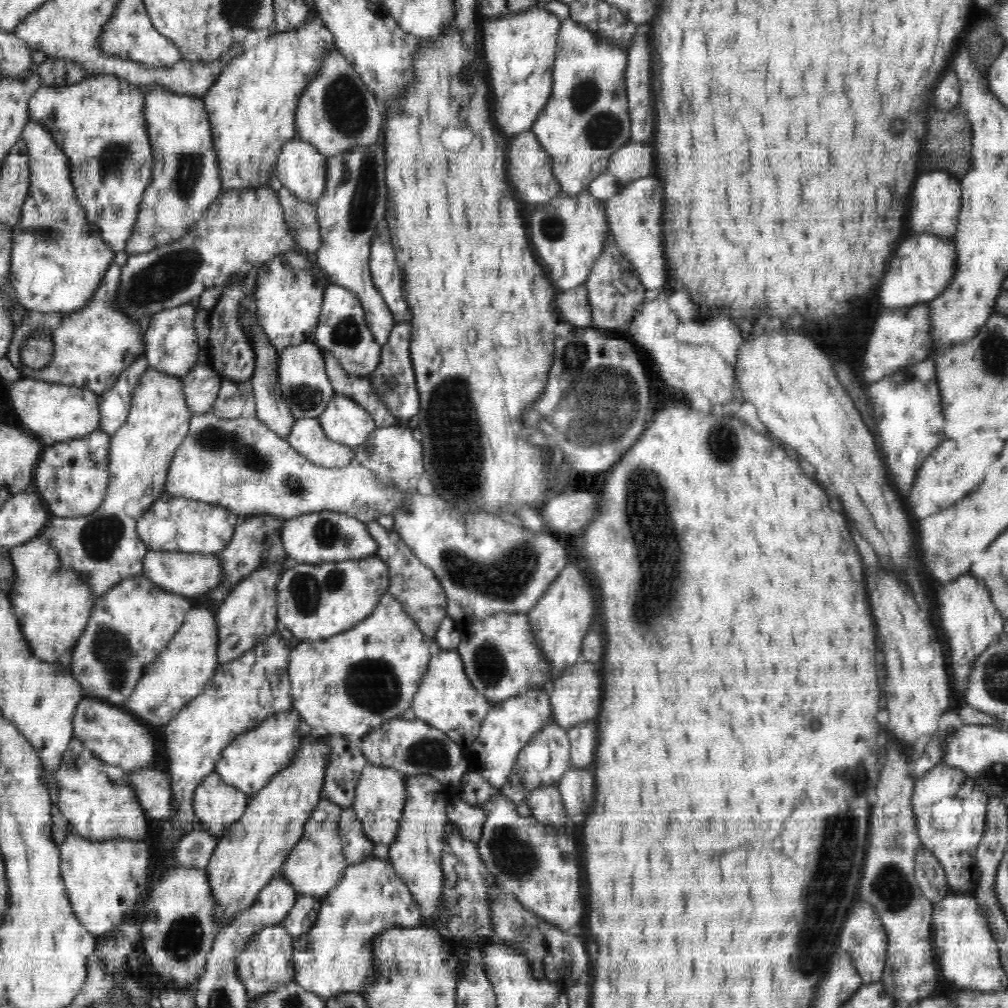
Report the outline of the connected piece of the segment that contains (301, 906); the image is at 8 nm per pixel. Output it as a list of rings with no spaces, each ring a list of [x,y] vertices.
[[[299,894],[294,906],[284,918],[282,925],[293,937],[306,934],[316,922],[321,909],[321,898]]]

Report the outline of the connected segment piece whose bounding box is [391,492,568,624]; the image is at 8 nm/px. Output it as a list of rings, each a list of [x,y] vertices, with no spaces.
[[[412,493],[391,514],[394,517],[393,531],[402,538],[414,553],[414,556],[424,565],[429,566],[435,577],[441,582],[441,587],[447,596],[447,614],[456,622],[484,620],[490,614],[506,612],[508,614],[527,614],[538,604],[540,597],[568,565],[566,546],[554,538],[554,532],[536,534],[529,528],[514,525],[506,520],[502,513],[480,512],[466,516],[466,522],[456,516],[438,496]]]

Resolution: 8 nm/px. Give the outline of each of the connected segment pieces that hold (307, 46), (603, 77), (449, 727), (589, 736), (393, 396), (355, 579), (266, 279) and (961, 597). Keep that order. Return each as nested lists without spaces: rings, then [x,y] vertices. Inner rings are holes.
[[[317,16],[317,19],[298,26],[297,30],[272,34],[222,67],[217,81],[201,97],[214,135],[222,191],[268,187],[282,146],[296,138],[295,112],[298,99],[303,96],[306,85],[315,77],[323,56],[330,49],[335,49],[334,34]]]
[[[572,17],[562,21],[553,66],[552,92],[544,110],[531,128],[542,148],[552,157],[553,175],[560,185],[558,195],[578,196],[588,191],[590,183],[600,178],[600,174],[607,169],[612,154],[631,141],[631,122],[625,89],[626,69],[626,50],[586,30],[574,22]]]
[[[431,640],[430,654],[426,674],[419,681],[409,715],[422,720],[432,729],[440,730],[440,733],[444,733],[452,743],[462,748],[470,747],[476,741],[480,726],[492,708],[492,704],[473,687],[466,676],[464,663],[457,649],[442,650],[434,640]]]
[[[596,721],[578,724],[568,729],[570,740],[570,765],[572,769],[592,768],[597,750]]]
[[[409,320],[398,322],[391,328],[388,340],[381,345],[380,362],[376,370],[366,377],[379,402],[392,416],[398,418],[399,422],[405,423],[411,423],[420,410],[419,392],[409,351],[411,330]]]
[[[371,555],[366,558],[346,559],[340,562],[322,562],[317,565],[308,563],[298,563],[294,568],[284,570],[277,586],[277,620],[282,622],[282,626],[287,635],[296,638],[300,641],[321,641],[322,639],[330,638],[336,634],[342,634],[346,630],[350,630],[355,624],[358,624],[361,620],[364,620],[367,616],[372,614],[374,607],[378,604],[378,601],[382,598],[382,595],[389,589],[389,570],[388,565],[378,556]]]
[[[300,252],[278,254],[255,271],[254,286],[251,288],[253,308],[269,344],[281,350],[312,340],[328,286],[326,274],[320,271],[314,261]]]
[[[964,574],[962,578],[955,578],[948,584],[943,584],[938,590],[937,600],[940,616],[939,627],[947,656],[950,656],[949,674],[952,688],[960,696],[964,696],[969,685],[973,662],[989,647],[991,642],[1001,636],[1005,620],[994,606],[986,586],[968,574]]]

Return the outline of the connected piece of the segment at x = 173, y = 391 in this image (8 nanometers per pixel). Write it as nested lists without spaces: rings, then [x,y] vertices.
[[[151,367],[147,369],[147,372],[142,376],[140,383],[132,390],[132,398],[131,398],[131,407],[129,410],[128,418],[126,422],[120,426],[120,428],[111,436],[110,441],[110,450],[109,450],[109,485],[102,501],[102,504],[98,506],[98,509],[95,512],[92,512],[88,515],[83,515],[78,518],[62,518],[56,517],[52,518],[50,522],[48,522],[48,526],[44,528],[44,538],[46,538],[46,542],[49,543],[50,546],[54,547],[54,550],[59,554],[59,559],[62,561],[62,564],[69,568],[70,570],[75,570],[78,573],[78,576],[90,587],[91,593],[93,594],[93,598],[100,598],[105,592],[108,592],[114,585],[117,585],[121,580],[124,580],[128,577],[133,577],[134,575],[143,574],[143,560],[146,556],[146,553],[149,551],[149,547],[146,546],[137,533],[137,520],[138,517],[142,517],[162,496],[165,492],[165,482],[167,479],[167,474],[169,473],[169,466],[171,465],[172,459],[176,454],[176,450],[180,444],[182,444],[182,440],[186,438],[186,434],[188,434],[189,430],[189,420],[192,418],[192,413],[190,413],[190,409],[188,409],[188,405],[186,404],[186,397],[183,393],[183,383],[180,377],[174,377],[173,375],[166,375],[160,373]]]

